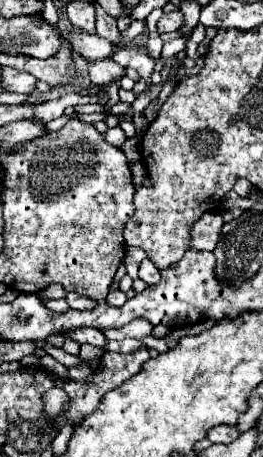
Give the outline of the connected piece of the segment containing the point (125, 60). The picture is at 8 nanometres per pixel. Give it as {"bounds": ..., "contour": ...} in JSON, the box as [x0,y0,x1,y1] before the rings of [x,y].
{"bounds":[112,45,154,90],"contour":[[[136,45],[122,47],[122,49],[112,53],[112,61],[122,65],[122,67],[136,69],[140,73],[140,77],[146,81],[146,90],[148,90],[152,84],[151,75],[152,69],[154,69],[154,61],[146,53],[146,47],[136,47]]]}

